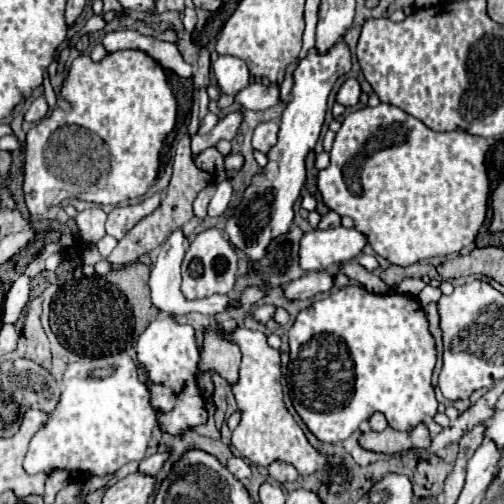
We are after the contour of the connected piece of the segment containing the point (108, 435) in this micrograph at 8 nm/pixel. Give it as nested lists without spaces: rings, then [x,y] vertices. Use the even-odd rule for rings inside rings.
[[[121,352],[115,356],[103,358],[87,358],[83,362],[73,362],[67,366],[63,374],[63,390],[55,410],[49,414],[47,422],[35,432],[29,444],[29,452],[25,456],[23,468],[27,474],[39,474],[53,470],[69,472],[69,480],[79,480],[85,476],[107,476],[115,474],[127,462],[139,462],[147,454],[147,444],[151,438],[151,430],[155,426],[155,412],[149,404],[149,390],[139,380],[135,360]]]

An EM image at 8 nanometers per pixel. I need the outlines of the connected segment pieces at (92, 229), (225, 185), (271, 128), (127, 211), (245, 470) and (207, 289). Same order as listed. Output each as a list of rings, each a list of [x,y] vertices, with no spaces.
[[[89,208],[89,210],[79,212],[75,216],[79,236],[87,244],[97,244],[105,236],[105,218],[107,218],[107,214],[101,208]]]
[[[223,180],[209,204],[209,216],[221,216],[225,210],[227,210],[227,204],[229,204],[229,198],[231,198],[231,192],[233,192],[233,184],[231,180]]]
[[[269,120],[269,122],[261,122],[255,130],[253,130],[253,138],[251,138],[251,144],[255,150],[267,154],[273,146],[275,146],[275,140],[277,140],[277,130],[279,130],[279,124]]]
[[[155,192],[151,198],[139,204],[115,208],[107,218],[107,234],[121,240],[141,218],[149,216],[159,206],[159,202],[161,202],[161,192]]]
[[[231,456],[231,458],[227,460],[227,468],[229,468],[229,472],[231,472],[235,478],[239,478],[239,480],[251,476],[251,468],[249,468],[247,462],[243,462],[243,458]]]
[[[209,228],[197,234],[183,260],[183,286],[181,286],[183,296],[187,300],[197,300],[213,294],[229,294],[235,286],[235,276],[237,276],[237,254],[229,244],[229,240],[223,238],[221,230]]]

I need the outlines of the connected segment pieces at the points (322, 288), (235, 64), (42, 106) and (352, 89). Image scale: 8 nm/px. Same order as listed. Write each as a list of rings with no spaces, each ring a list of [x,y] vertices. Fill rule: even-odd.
[[[323,270],[323,272],[307,272],[305,276],[285,284],[285,296],[289,300],[307,300],[319,292],[327,292],[333,288],[337,270]]]
[[[219,56],[213,64],[213,72],[217,78],[217,86],[221,88],[223,94],[235,96],[245,86],[249,86],[251,74],[249,74],[245,62],[235,56]]]
[[[41,94],[39,98],[35,98],[35,100],[33,100],[33,104],[29,106],[29,110],[25,112],[25,120],[27,120],[27,122],[35,122],[35,120],[41,120],[41,118],[45,118],[47,110],[49,110],[49,106],[47,106],[47,102],[45,102],[43,94]]]
[[[349,78],[343,82],[343,86],[337,92],[337,102],[343,106],[355,106],[361,96],[361,86],[355,78]]]

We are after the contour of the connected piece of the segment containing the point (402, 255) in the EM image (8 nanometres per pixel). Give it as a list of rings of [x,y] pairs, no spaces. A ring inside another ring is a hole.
[[[379,104],[345,116],[329,152],[329,168],[319,172],[317,186],[323,202],[339,216],[349,216],[365,234],[371,248],[397,266],[411,266],[425,258],[449,256],[475,242],[487,214],[489,178],[485,154],[489,140],[467,132],[435,132],[405,110]]]

